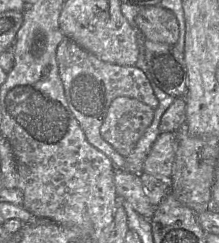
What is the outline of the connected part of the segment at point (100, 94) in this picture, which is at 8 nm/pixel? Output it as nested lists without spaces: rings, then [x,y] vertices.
[[[64,38],[59,44],[56,59],[69,108],[84,131],[88,142],[110,158],[115,171],[123,169],[126,157],[119,154],[103,139],[100,128],[111,102],[117,97],[134,98],[154,110],[157,108],[159,102],[148,78],[135,65],[120,66],[104,62],[68,38]]]

